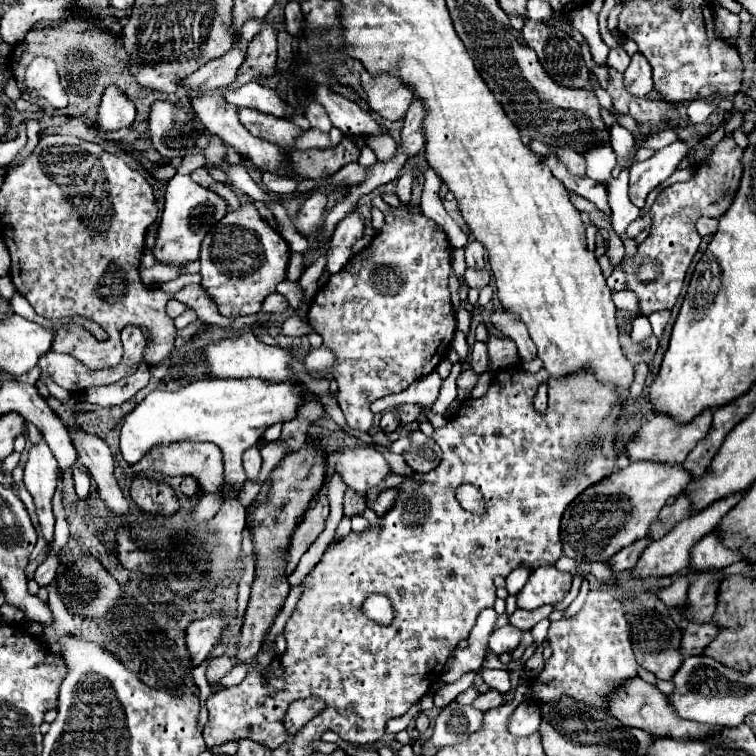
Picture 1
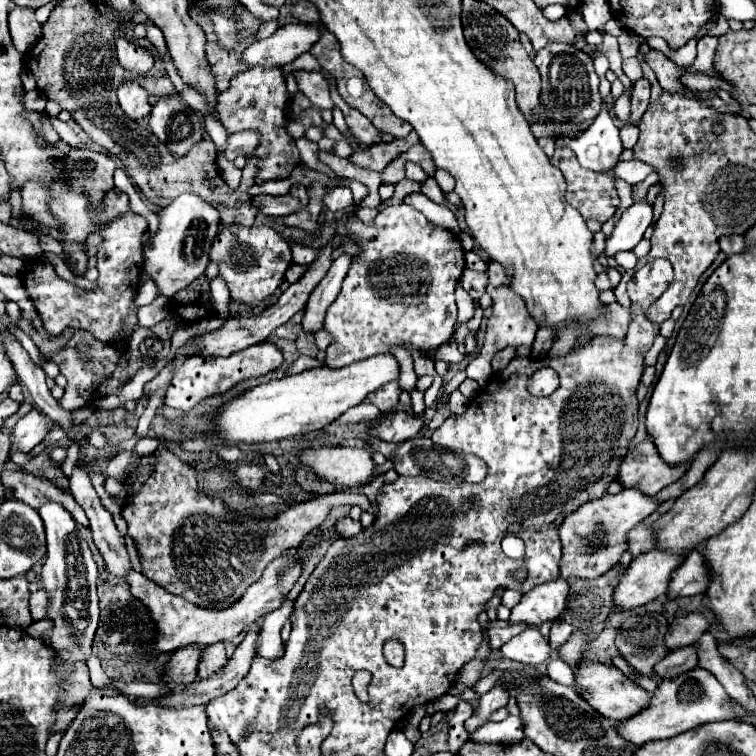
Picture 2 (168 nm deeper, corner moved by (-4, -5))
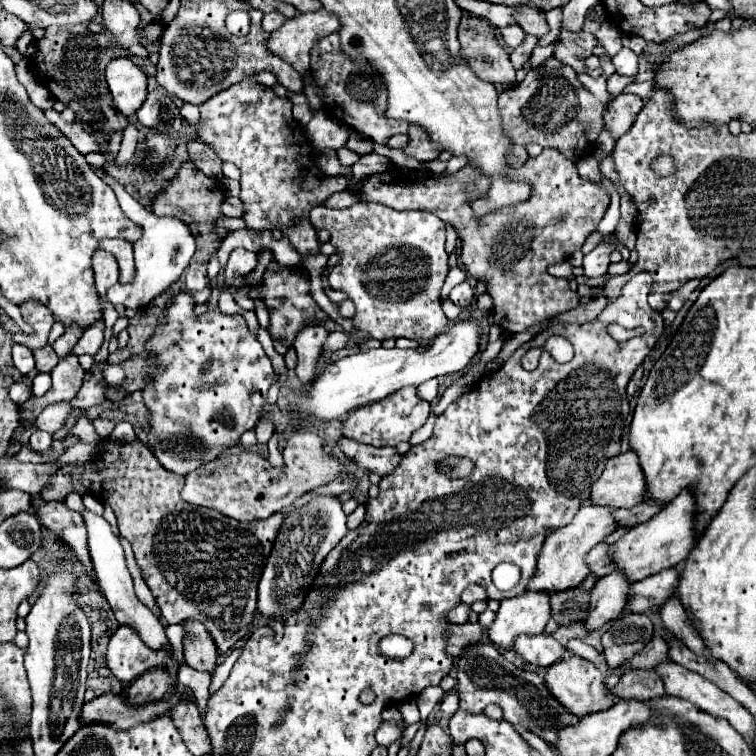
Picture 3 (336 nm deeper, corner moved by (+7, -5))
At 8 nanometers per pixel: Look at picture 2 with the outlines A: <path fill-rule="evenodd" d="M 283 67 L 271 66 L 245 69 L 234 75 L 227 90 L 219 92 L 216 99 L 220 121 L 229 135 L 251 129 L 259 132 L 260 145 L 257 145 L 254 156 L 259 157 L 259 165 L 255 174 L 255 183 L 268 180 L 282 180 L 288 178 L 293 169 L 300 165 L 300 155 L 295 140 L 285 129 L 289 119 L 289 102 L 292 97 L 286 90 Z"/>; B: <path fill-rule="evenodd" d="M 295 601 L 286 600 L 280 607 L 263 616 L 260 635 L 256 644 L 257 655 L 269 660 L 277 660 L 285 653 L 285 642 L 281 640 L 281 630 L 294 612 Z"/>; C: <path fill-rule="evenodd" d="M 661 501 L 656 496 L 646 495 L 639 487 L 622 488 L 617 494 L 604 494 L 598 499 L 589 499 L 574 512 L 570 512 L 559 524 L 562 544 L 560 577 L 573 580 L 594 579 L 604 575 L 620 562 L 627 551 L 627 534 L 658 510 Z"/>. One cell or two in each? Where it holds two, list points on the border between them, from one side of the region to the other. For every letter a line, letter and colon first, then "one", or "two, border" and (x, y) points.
A: one
B: one
C: one

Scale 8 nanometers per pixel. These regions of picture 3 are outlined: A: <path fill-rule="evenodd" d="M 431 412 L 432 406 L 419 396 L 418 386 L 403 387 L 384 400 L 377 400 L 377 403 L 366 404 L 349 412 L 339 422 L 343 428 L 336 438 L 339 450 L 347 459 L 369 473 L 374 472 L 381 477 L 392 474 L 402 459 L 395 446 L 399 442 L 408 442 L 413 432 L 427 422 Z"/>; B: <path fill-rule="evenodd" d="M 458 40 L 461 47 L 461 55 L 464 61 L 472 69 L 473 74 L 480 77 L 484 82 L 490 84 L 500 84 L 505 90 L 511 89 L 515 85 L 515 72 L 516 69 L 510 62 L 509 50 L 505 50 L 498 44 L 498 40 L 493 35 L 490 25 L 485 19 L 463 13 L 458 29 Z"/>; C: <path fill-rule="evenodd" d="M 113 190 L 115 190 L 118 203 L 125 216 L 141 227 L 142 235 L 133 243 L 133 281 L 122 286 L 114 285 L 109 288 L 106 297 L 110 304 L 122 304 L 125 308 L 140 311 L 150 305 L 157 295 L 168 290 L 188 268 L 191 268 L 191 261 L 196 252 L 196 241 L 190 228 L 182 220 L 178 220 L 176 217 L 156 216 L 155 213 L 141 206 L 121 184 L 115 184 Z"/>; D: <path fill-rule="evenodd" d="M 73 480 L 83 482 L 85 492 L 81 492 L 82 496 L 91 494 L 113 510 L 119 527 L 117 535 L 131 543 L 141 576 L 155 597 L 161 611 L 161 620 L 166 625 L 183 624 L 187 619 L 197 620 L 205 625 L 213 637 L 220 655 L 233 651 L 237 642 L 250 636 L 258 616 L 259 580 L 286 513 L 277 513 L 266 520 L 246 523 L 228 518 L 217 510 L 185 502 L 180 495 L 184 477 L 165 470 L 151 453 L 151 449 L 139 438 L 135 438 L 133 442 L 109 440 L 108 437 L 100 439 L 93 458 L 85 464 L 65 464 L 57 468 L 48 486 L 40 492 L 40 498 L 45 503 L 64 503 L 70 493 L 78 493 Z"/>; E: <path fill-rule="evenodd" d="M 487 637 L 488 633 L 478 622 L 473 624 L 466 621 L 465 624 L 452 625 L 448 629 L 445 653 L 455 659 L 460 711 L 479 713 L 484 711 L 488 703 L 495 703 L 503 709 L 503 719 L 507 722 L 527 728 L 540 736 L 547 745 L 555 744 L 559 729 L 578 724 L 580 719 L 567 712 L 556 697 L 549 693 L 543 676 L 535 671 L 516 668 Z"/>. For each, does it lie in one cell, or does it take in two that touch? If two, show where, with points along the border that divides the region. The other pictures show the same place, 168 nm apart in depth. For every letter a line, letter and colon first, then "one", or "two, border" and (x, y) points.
A: two, border (340, 434), (357, 439), (368, 445), (390, 445), (394, 447)
B: one
C: one
D: one
E: two, border (486, 638), (481, 638), (467, 646), (455, 659)

